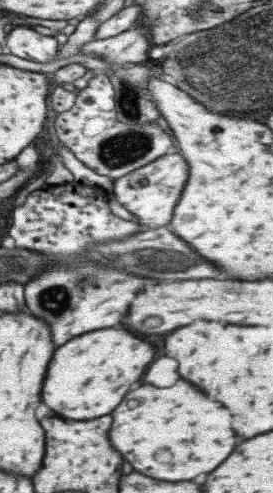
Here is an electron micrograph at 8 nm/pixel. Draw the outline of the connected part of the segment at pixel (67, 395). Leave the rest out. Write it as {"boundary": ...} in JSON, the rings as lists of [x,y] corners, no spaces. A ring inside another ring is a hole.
{"boundary":[[[96,329],[72,337],[66,345],[60,345],[50,359],[42,383],[42,403],[58,413],[58,417],[74,421],[108,415],[122,401],[124,393],[130,391],[132,383],[142,377],[152,355],[152,345],[124,329]]]}

